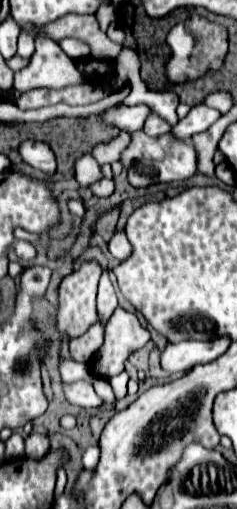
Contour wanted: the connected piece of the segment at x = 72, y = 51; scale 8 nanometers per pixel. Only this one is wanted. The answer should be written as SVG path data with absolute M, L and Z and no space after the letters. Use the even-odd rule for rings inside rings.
M62 39L60 47L70 59L84 59L86 55L90 55L90 47L78 39Z

